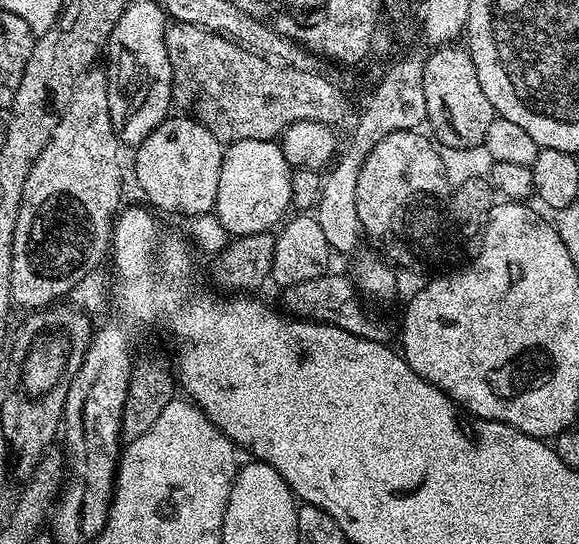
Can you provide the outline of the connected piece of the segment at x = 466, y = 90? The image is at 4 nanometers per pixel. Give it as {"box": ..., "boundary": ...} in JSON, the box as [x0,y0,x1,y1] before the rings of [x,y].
{"box":[423,43,495,149],"boundary":[[[452,43],[434,48],[425,58],[423,90],[427,125],[433,128],[432,136],[442,146],[445,144],[449,149],[473,149],[476,145],[477,148],[484,146],[487,127],[491,127],[495,114],[491,99],[483,95],[483,87],[468,48],[457,47]]]}

